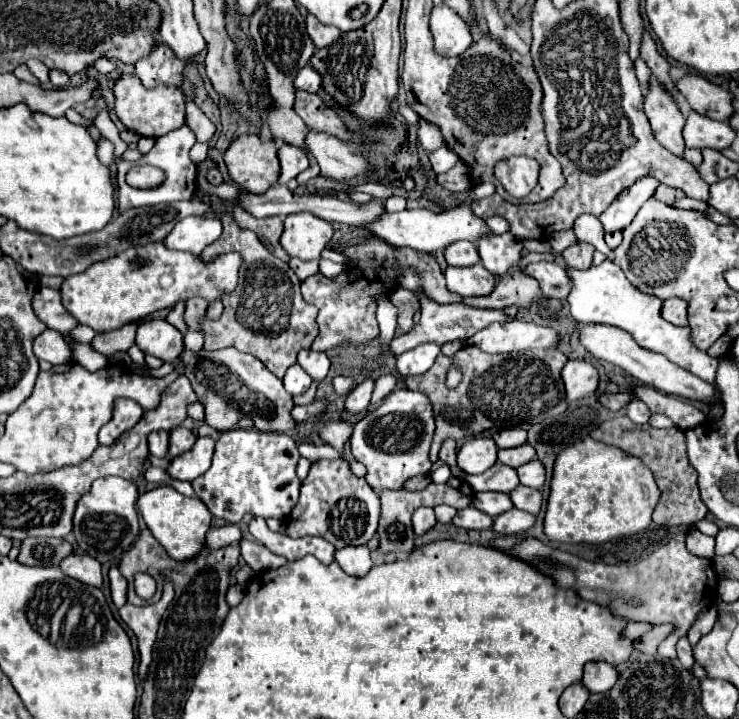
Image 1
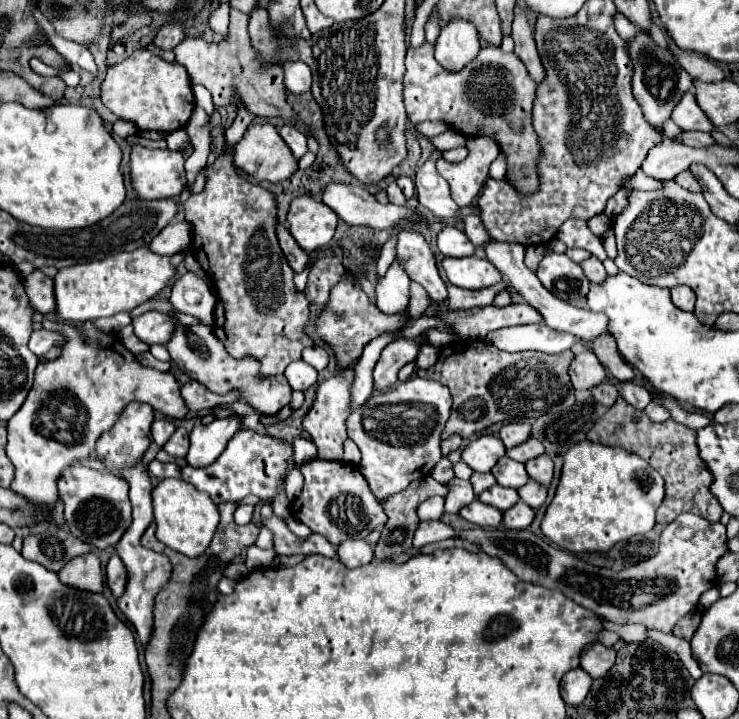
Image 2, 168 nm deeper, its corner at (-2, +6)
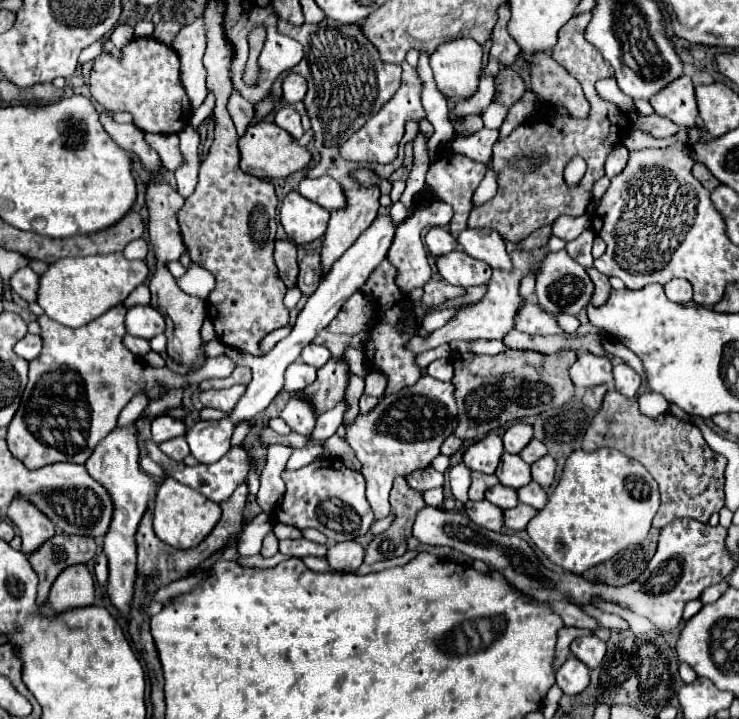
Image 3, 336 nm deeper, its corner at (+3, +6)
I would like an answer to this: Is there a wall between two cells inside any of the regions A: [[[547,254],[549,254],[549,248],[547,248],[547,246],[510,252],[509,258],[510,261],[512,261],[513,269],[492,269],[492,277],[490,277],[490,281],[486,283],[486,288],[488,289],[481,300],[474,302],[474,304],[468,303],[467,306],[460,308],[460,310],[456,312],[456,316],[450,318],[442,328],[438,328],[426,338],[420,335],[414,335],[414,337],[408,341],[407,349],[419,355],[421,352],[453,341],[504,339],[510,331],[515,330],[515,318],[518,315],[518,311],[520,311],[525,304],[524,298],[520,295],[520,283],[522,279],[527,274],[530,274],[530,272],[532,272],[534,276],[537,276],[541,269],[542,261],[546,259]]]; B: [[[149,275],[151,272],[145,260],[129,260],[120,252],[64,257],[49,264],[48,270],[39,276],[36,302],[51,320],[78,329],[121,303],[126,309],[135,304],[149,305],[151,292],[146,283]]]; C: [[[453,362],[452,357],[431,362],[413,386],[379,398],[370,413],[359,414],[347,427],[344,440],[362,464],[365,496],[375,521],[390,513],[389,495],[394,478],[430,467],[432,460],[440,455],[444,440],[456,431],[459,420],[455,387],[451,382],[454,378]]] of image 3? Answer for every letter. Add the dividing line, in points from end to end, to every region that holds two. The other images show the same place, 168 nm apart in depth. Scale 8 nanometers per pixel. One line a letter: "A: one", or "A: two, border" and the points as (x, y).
A: one
B: two, border (145, 282), (139, 284), (123, 302)
C: two, border (425, 374), (438, 379), (450, 382)

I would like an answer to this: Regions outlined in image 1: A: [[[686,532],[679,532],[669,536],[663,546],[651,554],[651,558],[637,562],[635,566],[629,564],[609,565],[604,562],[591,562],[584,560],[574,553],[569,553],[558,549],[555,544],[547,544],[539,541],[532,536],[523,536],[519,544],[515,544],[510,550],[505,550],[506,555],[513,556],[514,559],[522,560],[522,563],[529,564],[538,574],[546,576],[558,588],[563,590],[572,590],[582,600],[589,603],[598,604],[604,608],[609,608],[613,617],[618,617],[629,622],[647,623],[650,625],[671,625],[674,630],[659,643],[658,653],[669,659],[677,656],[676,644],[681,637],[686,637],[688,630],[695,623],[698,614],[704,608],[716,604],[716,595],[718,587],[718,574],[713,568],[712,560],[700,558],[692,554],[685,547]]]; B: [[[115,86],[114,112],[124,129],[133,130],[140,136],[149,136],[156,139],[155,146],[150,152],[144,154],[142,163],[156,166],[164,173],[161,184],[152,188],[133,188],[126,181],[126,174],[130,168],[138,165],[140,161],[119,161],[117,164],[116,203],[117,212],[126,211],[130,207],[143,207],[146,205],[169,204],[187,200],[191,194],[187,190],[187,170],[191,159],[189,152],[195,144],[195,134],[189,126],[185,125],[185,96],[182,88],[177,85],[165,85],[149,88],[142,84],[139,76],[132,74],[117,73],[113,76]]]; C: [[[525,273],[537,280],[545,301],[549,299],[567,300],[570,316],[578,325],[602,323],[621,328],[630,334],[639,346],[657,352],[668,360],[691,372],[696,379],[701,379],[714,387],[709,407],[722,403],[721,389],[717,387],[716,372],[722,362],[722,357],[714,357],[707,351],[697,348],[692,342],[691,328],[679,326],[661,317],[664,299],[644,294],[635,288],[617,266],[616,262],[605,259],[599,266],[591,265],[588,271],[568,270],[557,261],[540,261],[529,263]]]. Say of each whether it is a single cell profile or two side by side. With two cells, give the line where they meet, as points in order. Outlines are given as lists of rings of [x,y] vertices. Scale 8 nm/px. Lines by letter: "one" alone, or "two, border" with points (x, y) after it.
A: one
B: two, border (184, 125), (169, 131), (155, 138)
C: two, border (569, 270), (567, 272), (571, 280), (571, 291), (566, 299)

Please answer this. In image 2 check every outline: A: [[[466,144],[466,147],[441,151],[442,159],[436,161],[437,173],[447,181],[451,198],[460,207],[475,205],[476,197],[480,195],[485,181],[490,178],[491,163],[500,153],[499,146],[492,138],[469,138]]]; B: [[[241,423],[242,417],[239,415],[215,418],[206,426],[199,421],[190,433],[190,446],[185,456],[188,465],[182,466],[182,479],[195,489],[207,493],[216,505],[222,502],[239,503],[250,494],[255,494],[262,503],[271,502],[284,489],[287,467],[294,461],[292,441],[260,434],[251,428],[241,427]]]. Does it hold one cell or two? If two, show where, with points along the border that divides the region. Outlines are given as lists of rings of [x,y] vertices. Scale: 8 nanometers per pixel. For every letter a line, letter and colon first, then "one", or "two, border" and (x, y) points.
A: two, border (467, 146), (468, 153), (460, 161), (450, 162), (441, 159)
B: two, border (241, 427), (210, 464), (200, 467), (188, 465)

